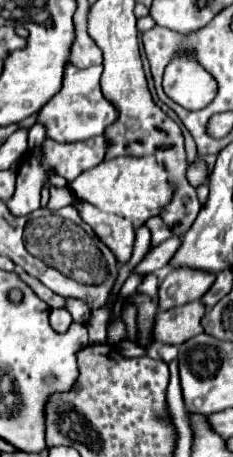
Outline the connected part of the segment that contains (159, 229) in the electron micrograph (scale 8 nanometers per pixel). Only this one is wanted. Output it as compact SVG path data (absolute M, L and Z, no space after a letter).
M159 216L149 218L147 228L151 230L151 246L157 246L157 244L161 244L163 240L167 240L167 238L171 238L171 236L173 236L173 232L169 232L167 224L165 224Z

